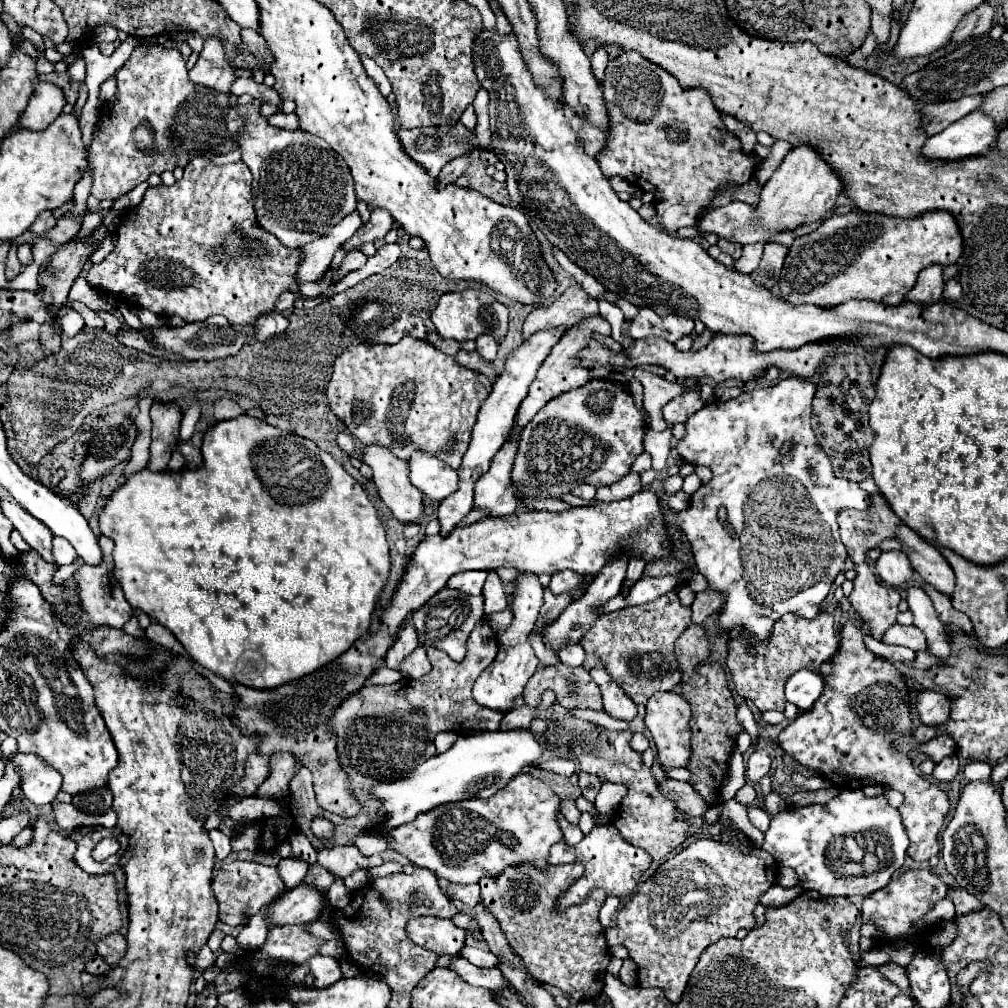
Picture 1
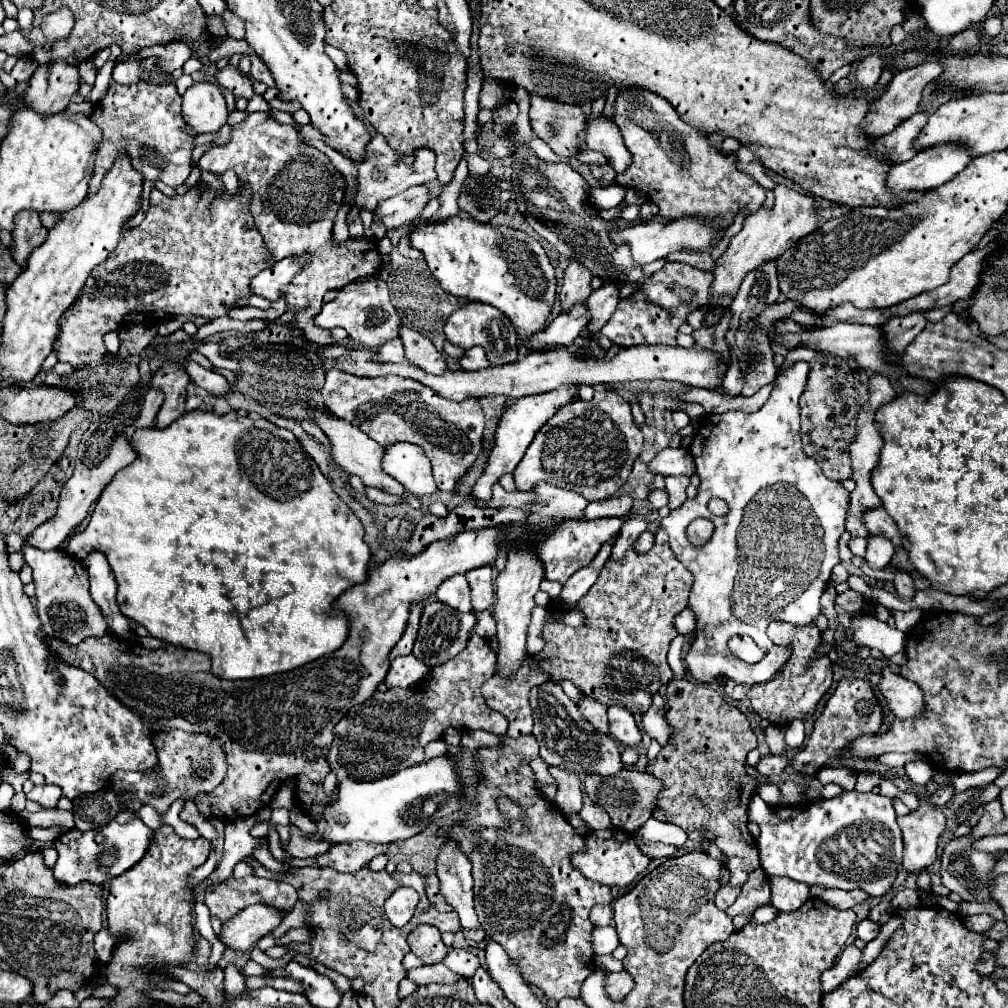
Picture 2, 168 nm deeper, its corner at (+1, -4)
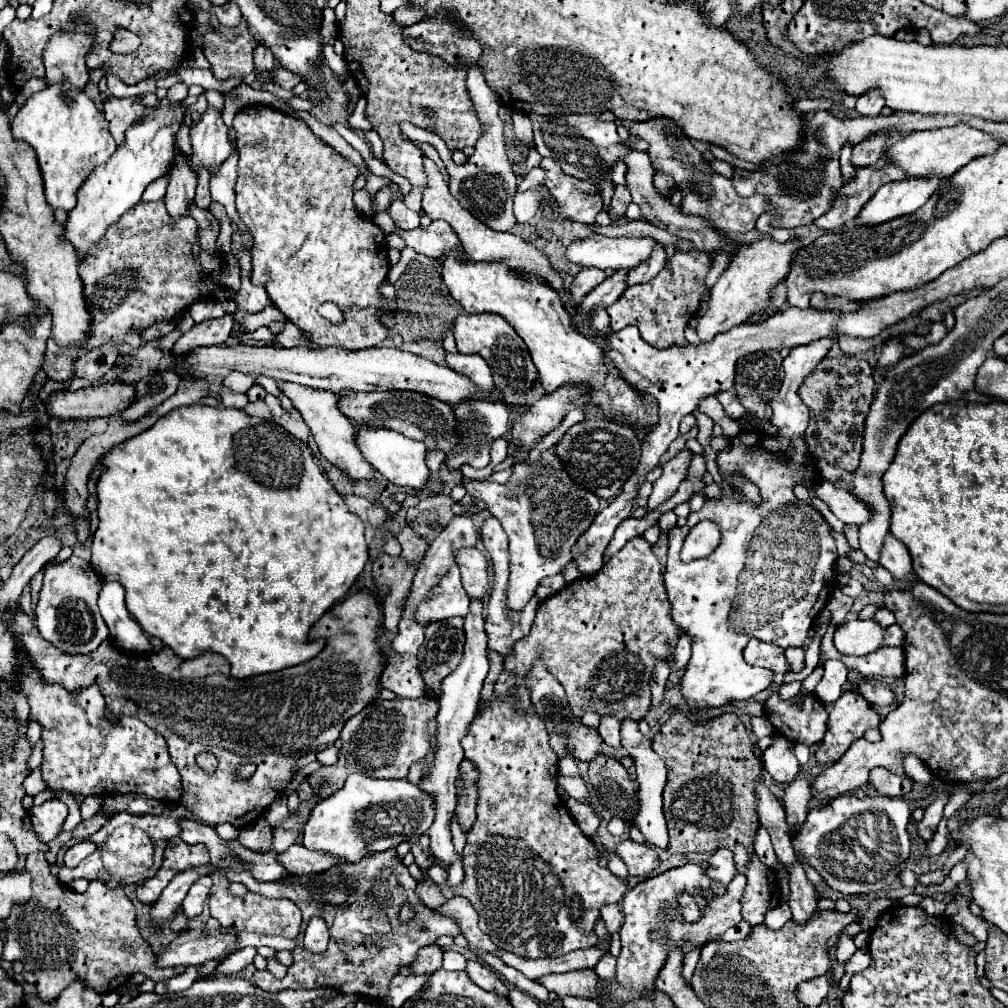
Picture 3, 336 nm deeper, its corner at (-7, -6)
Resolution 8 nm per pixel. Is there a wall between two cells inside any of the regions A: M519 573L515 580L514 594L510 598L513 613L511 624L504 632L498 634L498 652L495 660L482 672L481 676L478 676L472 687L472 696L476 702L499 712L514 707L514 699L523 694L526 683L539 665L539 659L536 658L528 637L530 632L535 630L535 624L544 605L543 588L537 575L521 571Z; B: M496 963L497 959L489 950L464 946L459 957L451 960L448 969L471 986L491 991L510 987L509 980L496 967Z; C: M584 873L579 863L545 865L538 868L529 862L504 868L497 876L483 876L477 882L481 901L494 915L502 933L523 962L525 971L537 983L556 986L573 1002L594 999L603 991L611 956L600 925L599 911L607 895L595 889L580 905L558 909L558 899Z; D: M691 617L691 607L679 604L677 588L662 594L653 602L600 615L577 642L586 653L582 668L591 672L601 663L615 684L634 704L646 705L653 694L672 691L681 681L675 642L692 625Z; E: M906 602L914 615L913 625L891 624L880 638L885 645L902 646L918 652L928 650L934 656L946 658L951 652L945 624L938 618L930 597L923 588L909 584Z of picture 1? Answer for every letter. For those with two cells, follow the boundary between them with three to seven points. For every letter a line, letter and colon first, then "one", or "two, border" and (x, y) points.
A: one
B: two, border (459, 957), (464, 957), (477, 967), (495, 967)
C: one
D: one
E: two, border (912, 625), (923, 633), (927, 648)

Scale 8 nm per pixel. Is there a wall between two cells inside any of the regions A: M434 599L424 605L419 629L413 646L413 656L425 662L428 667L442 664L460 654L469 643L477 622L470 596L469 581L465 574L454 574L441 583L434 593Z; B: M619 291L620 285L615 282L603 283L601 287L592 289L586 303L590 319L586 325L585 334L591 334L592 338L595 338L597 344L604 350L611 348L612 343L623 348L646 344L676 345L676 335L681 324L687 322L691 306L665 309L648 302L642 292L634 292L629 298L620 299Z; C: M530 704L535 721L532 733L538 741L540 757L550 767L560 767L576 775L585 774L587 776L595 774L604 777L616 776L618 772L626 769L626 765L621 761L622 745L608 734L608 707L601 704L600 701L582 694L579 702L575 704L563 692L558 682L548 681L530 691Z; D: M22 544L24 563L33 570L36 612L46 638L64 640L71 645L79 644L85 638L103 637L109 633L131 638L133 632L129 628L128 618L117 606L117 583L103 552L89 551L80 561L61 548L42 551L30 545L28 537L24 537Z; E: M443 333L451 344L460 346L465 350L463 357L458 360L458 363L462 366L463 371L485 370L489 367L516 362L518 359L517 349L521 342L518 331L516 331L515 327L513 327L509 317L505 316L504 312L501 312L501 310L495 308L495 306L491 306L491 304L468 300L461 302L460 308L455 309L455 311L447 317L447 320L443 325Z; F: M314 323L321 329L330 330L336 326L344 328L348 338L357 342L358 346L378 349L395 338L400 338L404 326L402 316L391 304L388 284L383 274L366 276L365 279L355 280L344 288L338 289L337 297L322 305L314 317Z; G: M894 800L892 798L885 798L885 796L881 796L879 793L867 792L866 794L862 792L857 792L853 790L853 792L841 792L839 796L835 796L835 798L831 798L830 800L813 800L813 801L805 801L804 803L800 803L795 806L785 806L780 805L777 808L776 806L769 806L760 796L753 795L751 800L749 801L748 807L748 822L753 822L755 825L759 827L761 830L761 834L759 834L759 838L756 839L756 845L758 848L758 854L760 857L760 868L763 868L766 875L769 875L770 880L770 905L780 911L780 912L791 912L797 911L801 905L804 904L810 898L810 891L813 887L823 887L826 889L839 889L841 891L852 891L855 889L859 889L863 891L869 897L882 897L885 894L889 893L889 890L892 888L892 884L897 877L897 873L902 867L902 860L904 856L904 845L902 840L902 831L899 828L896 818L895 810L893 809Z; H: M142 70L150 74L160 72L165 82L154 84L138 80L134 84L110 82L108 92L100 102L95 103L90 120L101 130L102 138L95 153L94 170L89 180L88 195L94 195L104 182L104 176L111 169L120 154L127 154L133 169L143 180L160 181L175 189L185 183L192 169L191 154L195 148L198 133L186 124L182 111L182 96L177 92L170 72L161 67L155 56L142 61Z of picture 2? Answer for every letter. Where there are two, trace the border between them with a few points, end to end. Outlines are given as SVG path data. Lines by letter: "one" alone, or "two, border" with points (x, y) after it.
A: two, border (435, 598), (447, 603), (458, 611), (472, 611)
B: two, border (620, 299), (616, 303), (613, 313), (600, 330), (612, 342)
C: two, border (576, 704), (578, 711), (597, 730), (607, 733)
D: two, border (80, 561), (87, 573), (90, 596), (107, 621), (110, 632)
E: two, border (465, 351), (469, 347), (480, 346), (484, 350), (491, 366)
F: one
G: two, border (769, 876), (776, 874), (801, 881), (810, 890)
H: one

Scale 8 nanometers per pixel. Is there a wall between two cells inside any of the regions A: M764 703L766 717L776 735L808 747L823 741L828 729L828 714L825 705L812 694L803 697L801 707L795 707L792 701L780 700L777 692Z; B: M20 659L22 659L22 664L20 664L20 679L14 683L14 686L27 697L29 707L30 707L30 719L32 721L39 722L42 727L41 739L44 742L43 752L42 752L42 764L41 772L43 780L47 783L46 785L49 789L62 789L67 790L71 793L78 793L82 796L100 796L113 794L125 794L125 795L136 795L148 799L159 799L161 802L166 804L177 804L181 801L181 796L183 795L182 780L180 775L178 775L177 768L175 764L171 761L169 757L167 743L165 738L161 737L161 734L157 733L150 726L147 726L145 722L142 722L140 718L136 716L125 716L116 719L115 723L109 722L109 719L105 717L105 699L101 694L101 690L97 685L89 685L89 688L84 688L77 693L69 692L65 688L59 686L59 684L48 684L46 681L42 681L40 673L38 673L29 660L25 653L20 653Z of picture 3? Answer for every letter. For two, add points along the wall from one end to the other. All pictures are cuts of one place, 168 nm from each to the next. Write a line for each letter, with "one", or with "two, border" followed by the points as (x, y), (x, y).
A: one
B: one

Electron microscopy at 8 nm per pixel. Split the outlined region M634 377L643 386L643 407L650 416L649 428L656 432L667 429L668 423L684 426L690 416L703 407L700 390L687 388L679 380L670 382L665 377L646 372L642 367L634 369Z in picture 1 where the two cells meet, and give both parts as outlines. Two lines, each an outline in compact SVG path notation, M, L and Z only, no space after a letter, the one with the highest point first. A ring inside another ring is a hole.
M642 367L634 369L634 377L643 386L643 407L650 416L649 428L656 432L667 429L668 423L663 418L663 408L667 401L687 392L687 387L681 385L679 380L670 382L665 377L656 376L646 372Z
M698 387L687 389L687 392L667 401L663 408L663 418L666 423L674 426L684 426L690 416L699 412L703 407L700 400L700 390Z

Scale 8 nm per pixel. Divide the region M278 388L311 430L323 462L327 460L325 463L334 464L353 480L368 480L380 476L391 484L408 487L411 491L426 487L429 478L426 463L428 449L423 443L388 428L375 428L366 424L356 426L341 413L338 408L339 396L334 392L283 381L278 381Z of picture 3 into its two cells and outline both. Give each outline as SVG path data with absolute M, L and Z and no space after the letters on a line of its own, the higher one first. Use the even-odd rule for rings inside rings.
M278 381L278 388L293 404L309 430L311 430L310 433L317 442L323 462L327 460L325 463L334 464L353 480L368 480L378 476L377 470L365 461L361 451L357 448L356 425L351 422L351 419L346 418L345 414L342 414L340 408L338 408L338 395L327 390L309 388L302 386L302 384L283 381Z
M366 424L356 426L356 444L365 461L369 462L378 476L396 486L408 487L411 491L426 487L429 470L426 463L427 447L418 440L413 440L388 428L375 428Z

